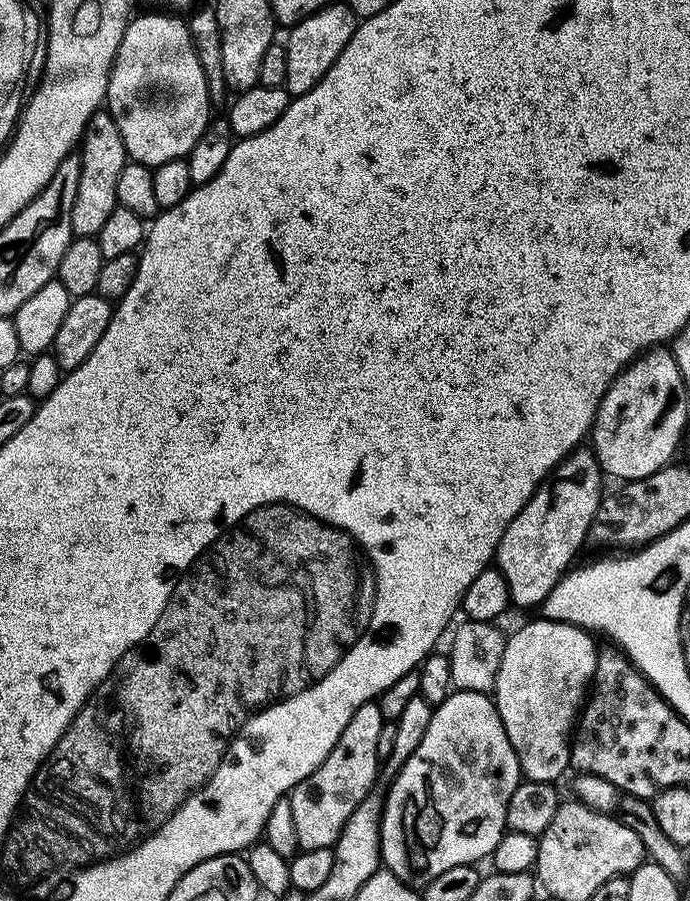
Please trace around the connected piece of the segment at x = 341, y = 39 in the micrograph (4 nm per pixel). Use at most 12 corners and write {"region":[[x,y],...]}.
{"region":[[333,4],[286,40],[285,89],[305,96],[321,84],[359,25]]}

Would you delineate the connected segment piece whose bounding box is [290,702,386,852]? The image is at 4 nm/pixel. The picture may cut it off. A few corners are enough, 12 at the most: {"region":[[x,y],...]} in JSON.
{"region":[[379,703],[290,794],[303,851],[335,849],[382,776]]}

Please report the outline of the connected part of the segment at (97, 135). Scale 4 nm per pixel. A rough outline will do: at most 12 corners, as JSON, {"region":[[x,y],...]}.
{"region":[[111,112],[93,116],[72,204],[77,237],[96,238],[130,163]]}

